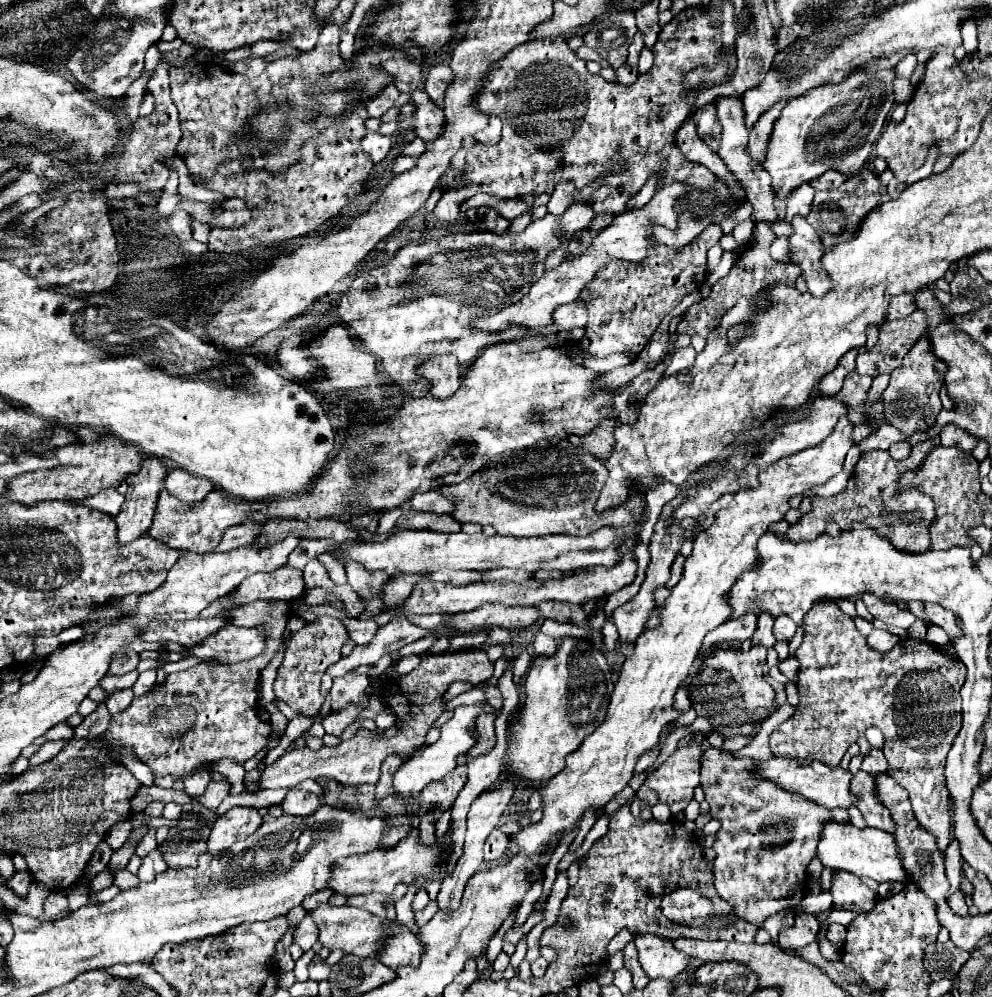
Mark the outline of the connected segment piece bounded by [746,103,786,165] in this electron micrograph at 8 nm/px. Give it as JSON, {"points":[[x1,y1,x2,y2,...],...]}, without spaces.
{"points":[[776,103,772,109,768,109,752,127,750,131,750,141,748,141,748,155,752,159,762,165,766,151,768,151,768,141,770,141,770,135,772,135,772,125,774,121,780,117,780,111,784,109,786,103]]}

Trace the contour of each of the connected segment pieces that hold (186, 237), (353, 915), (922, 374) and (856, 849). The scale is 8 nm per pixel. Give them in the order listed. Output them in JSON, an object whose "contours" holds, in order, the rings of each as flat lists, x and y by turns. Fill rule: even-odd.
{"contours":[[[182,209,174,211,168,217,168,225,180,241,190,241,192,239,192,215,188,215,186,211,182,211]],[[320,903,316,909,306,911,306,915,314,919,318,927,318,941,330,951,340,949,344,953,352,953,358,957,370,957,370,955,376,955,380,947,380,939,384,937,384,931,380,929,380,919,366,909,356,909,350,905,334,907,330,903]],[[918,339,918,343,908,351,904,357,902,367,890,373,890,383,882,393,882,405,884,405,884,419,888,425,902,431,902,435,910,437,912,433,928,431,934,427,938,413,942,411,940,403,940,389,944,385,946,375,946,363,932,357,932,351,928,351,928,339]],[[828,821,822,825,816,853,818,853,818,859,822,861,822,865,830,867,830,869,850,871,858,877,872,877,878,883,884,883,884,881,910,883,906,871,902,869,900,859,896,857,896,847,894,847,892,835,882,829,874,829,874,827,858,829,850,821,848,823]]]}

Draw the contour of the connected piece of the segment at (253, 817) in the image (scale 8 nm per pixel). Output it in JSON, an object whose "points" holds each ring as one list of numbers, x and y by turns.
{"points":[[234,807,226,811,210,829,210,837,206,841,208,853,218,855,230,849,236,841,252,835,262,823,262,815,254,807]]}

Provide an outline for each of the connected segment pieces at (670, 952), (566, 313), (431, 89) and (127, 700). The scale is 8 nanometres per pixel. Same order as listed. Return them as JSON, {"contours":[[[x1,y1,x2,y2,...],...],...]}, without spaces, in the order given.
{"contours":[[[636,935,634,943,638,949,640,965,650,977,650,981,656,981,656,979,672,981,690,963,690,957,676,951,672,947,672,941,668,939,662,939,656,935]],[[578,297,576,301,560,305,554,311,554,321,556,321,558,329,584,327,586,325,586,305,584,305,584,301,580,301,580,297]],[[432,65,428,75,426,75,426,83,424,89,430,95,430,99,436,99,436,105,440,107,442,99,444,99,444,91,448,87,448,83,452,81,452,71,446,65]],[[131,688,122,689,114,692,106,700,106,707,111,715,120,713,130,705,134,698]]]}

